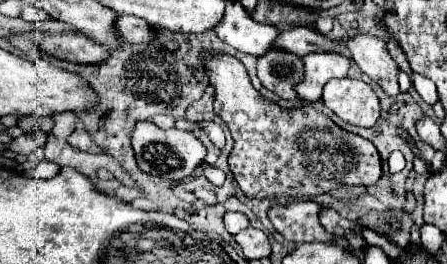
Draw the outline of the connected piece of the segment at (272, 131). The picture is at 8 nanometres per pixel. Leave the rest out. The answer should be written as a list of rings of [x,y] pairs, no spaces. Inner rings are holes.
[[[209,56],[207,58],[209,84],[215,88],[215,112],[229,126],[235,140],[229,152],[229,170],[245,192],[247,198],[271,198],[271,196],[317,196],[341,186],[373,186],[381,178],[381,156],[377,148],[343,128],[339,128],[323,112],[305,104],[303,108],[281,108],[279,104],[263,98],[249,80],[245,66],[233,56]]]

